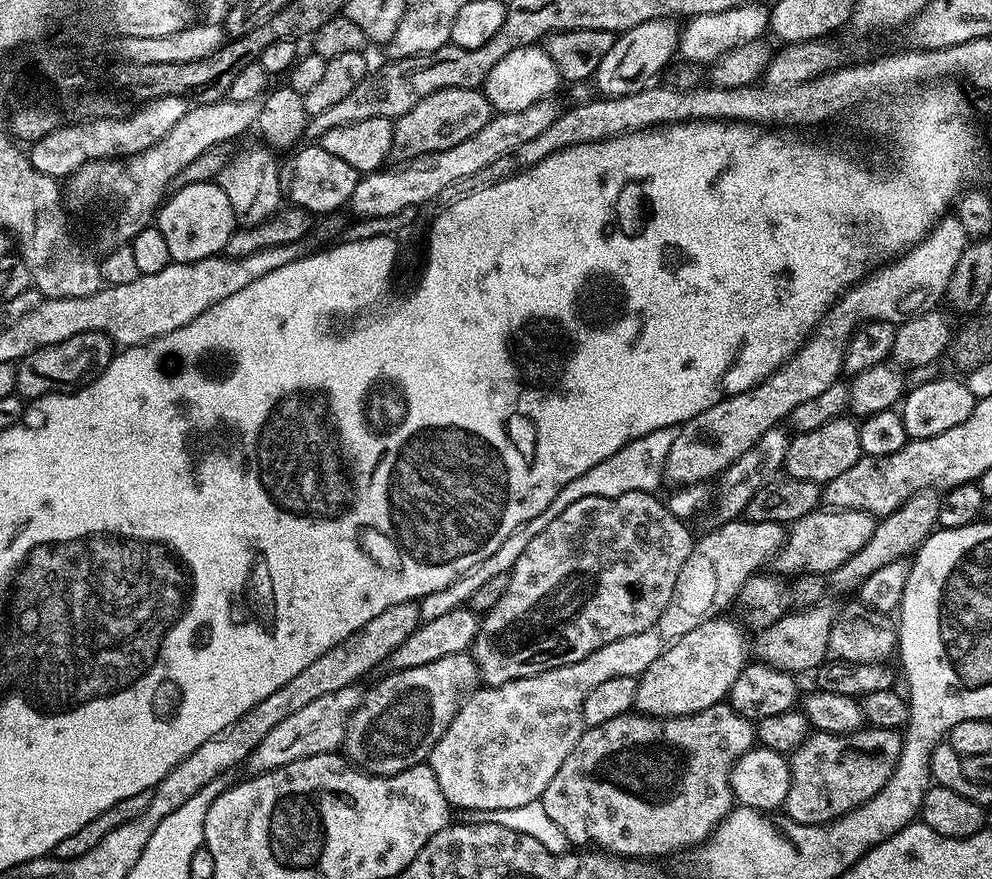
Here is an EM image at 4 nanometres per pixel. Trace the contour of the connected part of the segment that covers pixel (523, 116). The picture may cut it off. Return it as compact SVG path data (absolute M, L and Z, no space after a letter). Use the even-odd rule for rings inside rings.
M545 98L534 102L534 106L526 106L526 110L521 112L493 115L486 126L478 130L478 134L470 134L466 142L458 142L458 146L450 146L450 150L431 152L416 160L409 160L403 166L396 167L400 169L389 167L387 170L361 175L354 186L351 208L360 212L358 214L361 217L371 217L397 215L407 207L419 209L422 204L431 205L450 183L461 181L462 178L485 169L490 162L518 150L518 146L525 144L529 138L542 134L542 130L546 130L546 126L550 126L550 122L554 122L562 111L561 105L556 105L554 101L555 99Z

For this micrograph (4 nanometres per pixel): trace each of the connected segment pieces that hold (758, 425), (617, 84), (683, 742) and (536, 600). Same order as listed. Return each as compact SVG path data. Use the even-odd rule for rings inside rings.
M955 214L945 215L920 243L911 245L899 258L877 268L875 272L865 276L860 283L853 284L824 315L824 319L812 332L811 338L805 340L804 345L778 371L767 376L761 384L746 389L745 392L728 396L724 400L717 400L714 406L702 410L702 414L692 415L685 424L679 425L678 438L674 438L674 442L670 445L670 454L666 454L663 479L667 483L669 481L676 484L672 486L696 486L692 484L700 484L703 480L715 481L730 465L738 462L738 458L742 458L742 454L746 454L746 450L750 450L750 446L754 446L754 442L758 442L762 434L766 434L771 428L783 425L794 410L794 406L822 394L822 390L834 386L841 379L846 346L861 324L867 324L870 320L881 320L899 326L905 320L919 316L925 309L935 309L939 305L936 303L944 300L944 291L950 280L950 274L954 274L954 266L958 266L958 258L962 258L962 250L968 247L969 243L970 238L962 226L960 217Z
M675 19L651 20L642 22L642 26L634 26L630 30L619 33L613 39L610 50L606 50L606 58L598 62L598 70L594 77L594 85L601 97L629 96L638 94L653 83L652 80L677 55L680 46L682 28Z
M727 702L698 710L693 716L629 714L610 718L602 726L585 728L578 746L566 754L558 774L550 778L542 801L551 821L566 834L569 845L597 846L620 858L664 856L678 848L686 850L703 844L732 811L734 797L728 775L736 759L753 744L753 721L737 714Z
M631 492L622 494L618 498L597 496L578 498L578 502L566 506L566 510L562 510L558 518L554 518L554 522L550 522L550 526L542 530L542 534L536 535L531 542L526 542L526 550L522 550L522 558L518 558L511 572L507 573L508 585L502 598L498 599L490 611L479 617L480 625L472 642L470 655L476 664L476 669L480 672L480 680L485 685L514 682L518 678L537 676L546 670L554 670L558 666L570 666L570 662L582 662L586 654L594 654L594 650L602 650L602 646L610 642L618 642L618 638L630 638L630 634L638 634L654 626L654 622L662 618L662 610L670 606L670 598L674 594L674 582L678 582L678 570L682 570L682 562L686 562L686 558L690 558L692 553L694 535L692 536L691 530L684 525L687 523L672 513L667 503L663 499L659 500L658 497L659 495L650 492Z

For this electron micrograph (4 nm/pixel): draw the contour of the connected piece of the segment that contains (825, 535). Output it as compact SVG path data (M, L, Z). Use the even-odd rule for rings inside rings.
M817 510L798 518L787 529L780 551L774 557L775 571L803 573L829 573L849 561L874 534L877 517L862 510Z

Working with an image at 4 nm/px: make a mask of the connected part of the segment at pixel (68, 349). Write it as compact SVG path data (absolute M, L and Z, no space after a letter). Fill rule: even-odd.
M104 332L74 334L74 338L66 338L66 342L42 346L29 356L22 357L16 364L15 395L31 402L51 392L86 385L104 373L106 366L110 366L113 355L114 341Z

